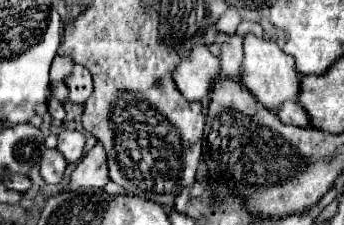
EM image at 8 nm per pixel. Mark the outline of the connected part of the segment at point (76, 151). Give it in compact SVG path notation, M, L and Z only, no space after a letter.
M63 130L57 136L57 150L71 164L75 164L75 162L81 160L83 148L85 148L85 136L79 130Z

